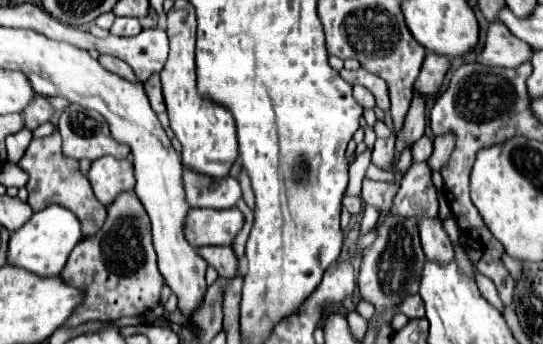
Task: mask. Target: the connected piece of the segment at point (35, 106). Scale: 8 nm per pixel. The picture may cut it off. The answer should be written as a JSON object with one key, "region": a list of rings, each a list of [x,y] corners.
{"region":[[[36,95],[34,101],[24,109],[24,123],[28,129],[36,129],[38,125],[50,121],[52,115],[54,115],[54,109],[48,103],[48,97]]]}

